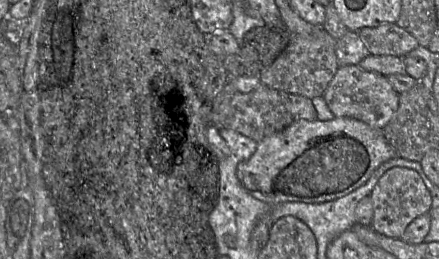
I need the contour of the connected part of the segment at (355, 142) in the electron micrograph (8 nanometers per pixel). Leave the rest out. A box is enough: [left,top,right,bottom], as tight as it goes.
[237,117,397,206]

